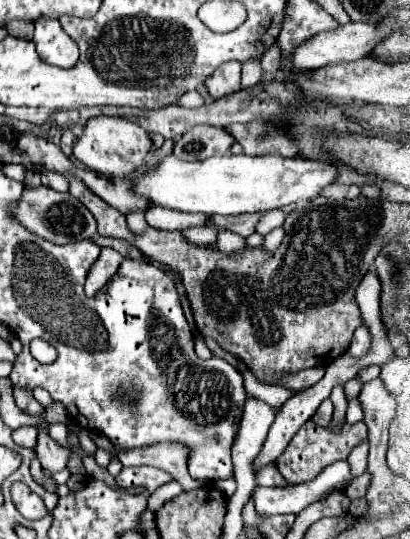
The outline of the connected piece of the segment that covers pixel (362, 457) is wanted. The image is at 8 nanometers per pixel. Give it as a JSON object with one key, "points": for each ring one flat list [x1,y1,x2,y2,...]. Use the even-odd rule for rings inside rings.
{"points":[[368,439,366,441,362,441,350,455,348,455,348,461,350,461,350,465,354,467,354,477,358,477,358,475,362,475,364,471,366,471,366,457,368,457]]}

